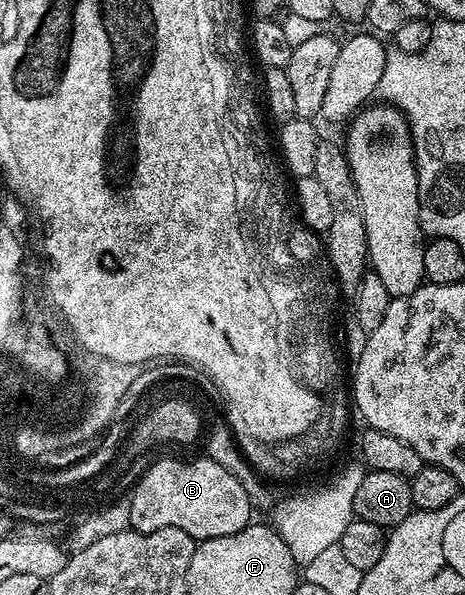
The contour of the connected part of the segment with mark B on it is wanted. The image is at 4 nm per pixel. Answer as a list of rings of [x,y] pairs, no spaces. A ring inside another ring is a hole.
[[[199,457],[187,465],[182,459],[178,464],[157,465],[148,473],[130,507],[130,528],[148,533],[161,531],[161,527],[181,527],[181,531],[200,542],[241,531],[252,524],[251,513],[253,506],[247,502],[239,485],[228,477],[228,472],[223,471],[221,463],[207,464]]]

